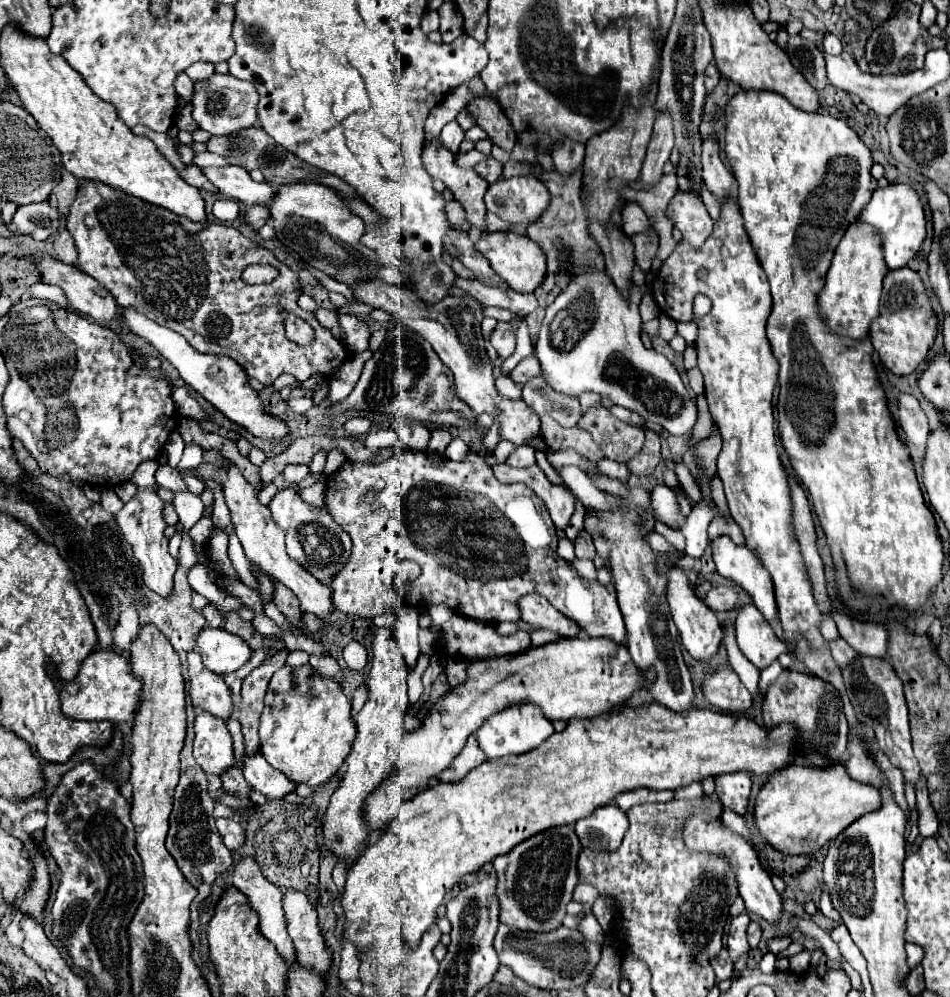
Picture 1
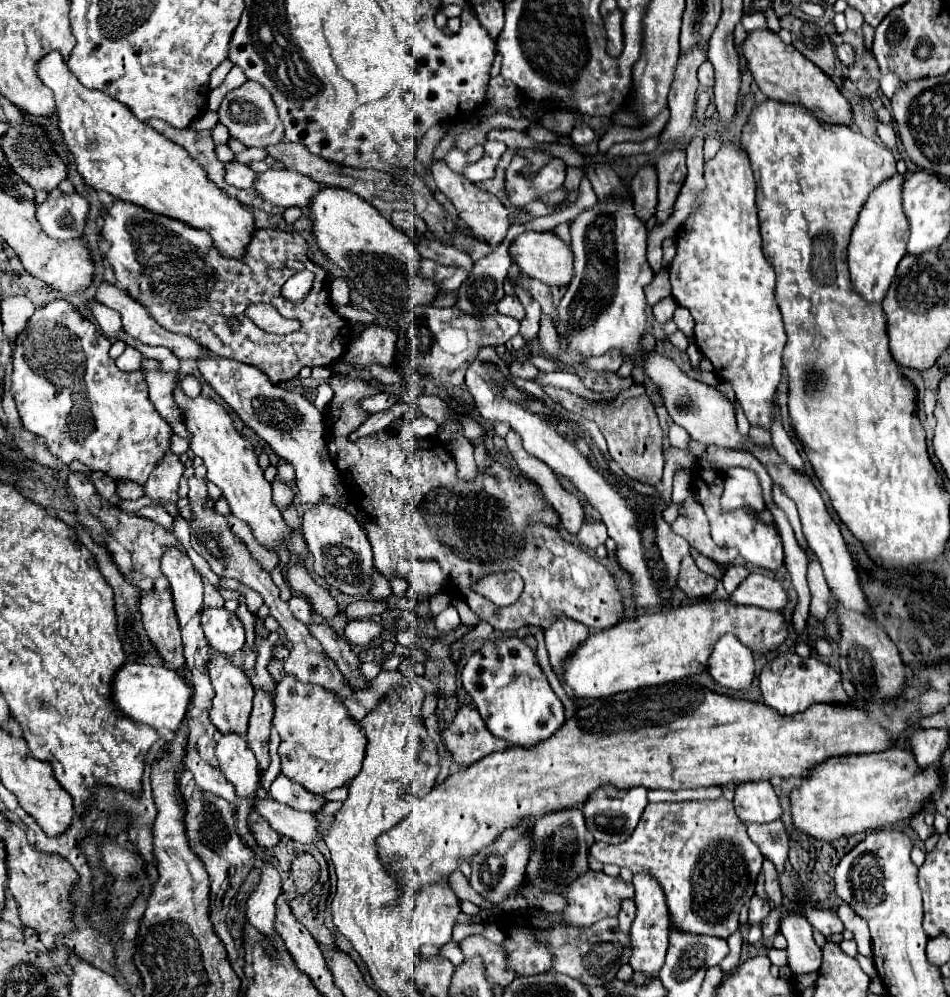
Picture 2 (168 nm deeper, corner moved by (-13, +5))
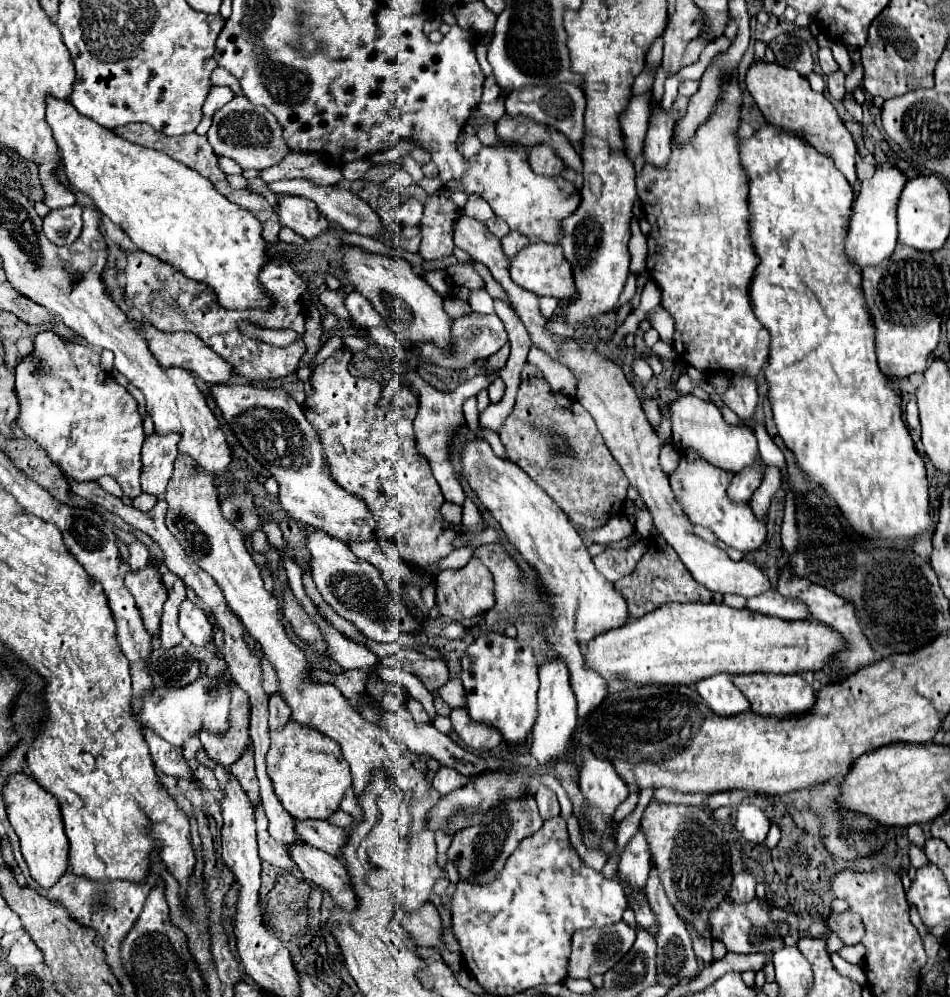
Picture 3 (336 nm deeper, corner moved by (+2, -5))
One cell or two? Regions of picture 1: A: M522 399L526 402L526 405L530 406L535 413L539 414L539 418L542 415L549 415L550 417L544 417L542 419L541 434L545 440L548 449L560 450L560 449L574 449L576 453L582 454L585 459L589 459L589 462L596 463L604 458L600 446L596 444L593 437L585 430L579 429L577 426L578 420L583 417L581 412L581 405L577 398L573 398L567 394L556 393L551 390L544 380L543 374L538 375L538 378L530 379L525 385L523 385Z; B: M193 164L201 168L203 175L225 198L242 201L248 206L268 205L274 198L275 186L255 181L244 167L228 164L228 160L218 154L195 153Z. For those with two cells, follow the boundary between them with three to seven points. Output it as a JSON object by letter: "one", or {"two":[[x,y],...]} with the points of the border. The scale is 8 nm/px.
{"A":{"two":[[550,417],[561,426],[576,426]]},"B":{"two":[[228,164],[206,165],[201,168]]}}

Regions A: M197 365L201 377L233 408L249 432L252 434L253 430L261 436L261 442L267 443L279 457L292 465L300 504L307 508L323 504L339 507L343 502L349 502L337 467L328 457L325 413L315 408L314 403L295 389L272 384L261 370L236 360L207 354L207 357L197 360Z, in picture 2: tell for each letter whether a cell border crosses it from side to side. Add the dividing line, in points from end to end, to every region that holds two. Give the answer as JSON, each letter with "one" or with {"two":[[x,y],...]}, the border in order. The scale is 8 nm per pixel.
{"A":"one"}

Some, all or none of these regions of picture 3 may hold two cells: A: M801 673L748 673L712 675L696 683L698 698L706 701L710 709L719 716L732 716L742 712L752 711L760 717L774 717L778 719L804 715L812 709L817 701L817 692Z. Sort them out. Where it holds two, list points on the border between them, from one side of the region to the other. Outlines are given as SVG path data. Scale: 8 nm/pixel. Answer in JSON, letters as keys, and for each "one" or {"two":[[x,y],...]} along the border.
{"A":{"two":[[733,675],[733,684],[747,700],[751,710]]}}

